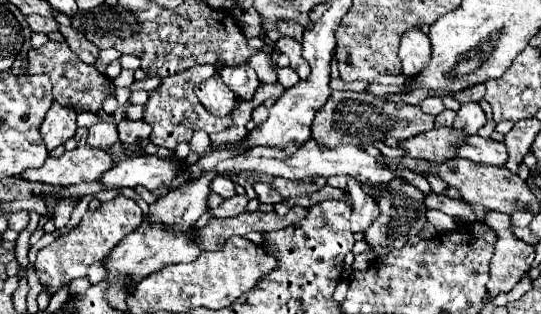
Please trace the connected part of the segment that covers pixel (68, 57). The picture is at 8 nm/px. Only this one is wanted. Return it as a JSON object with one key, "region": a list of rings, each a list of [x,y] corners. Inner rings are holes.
{"region":[[[47,41],[43,47],[39,49],[29,49],[29,73],[45,73],[49,75],[51,83],[53,83],[53,97],[59,105],[63,107],[73,107],[77,113],[81,111],[89,111],[89,113],[97,113],[103,109],[103,101],[107,97],[113,95],[111,87],[109,87],[109,79],[105,75],[101,75],[95,65],[87,65],[83,63],[65,41]]]}

